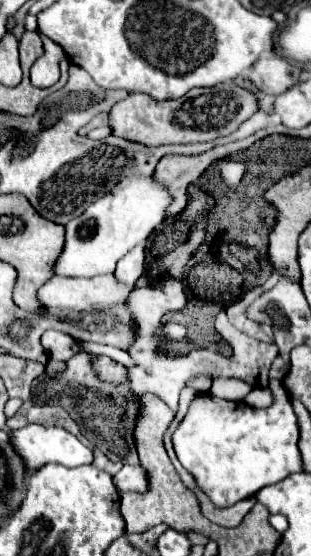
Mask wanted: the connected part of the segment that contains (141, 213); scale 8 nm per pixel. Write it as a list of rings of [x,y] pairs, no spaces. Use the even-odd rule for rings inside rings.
[[[127,178],[117,184],[113,192],[95,200],[79,218],[65,226],[65,244],[53,264],[55,276],[93,278],[99,274],[113,274],[117,262],[165,220],[171,194],[153,182],[153,178]]]

